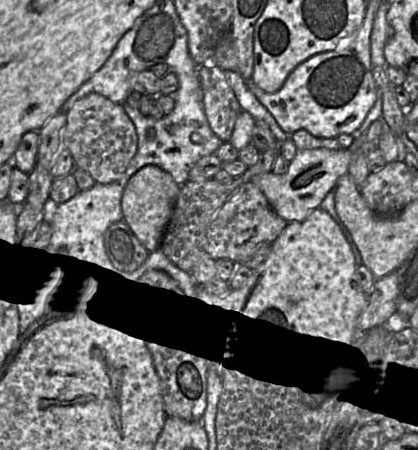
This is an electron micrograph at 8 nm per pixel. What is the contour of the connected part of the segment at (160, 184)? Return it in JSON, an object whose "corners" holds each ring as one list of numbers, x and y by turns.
{"corners":[[146,165,128,181,122,196,123,219,149,253,160,250,181,185,157,165]]}

